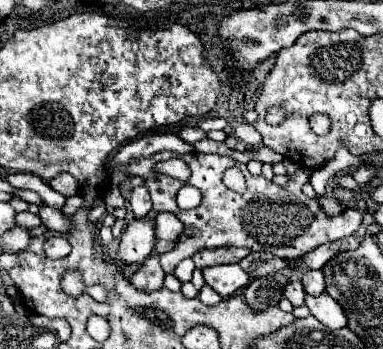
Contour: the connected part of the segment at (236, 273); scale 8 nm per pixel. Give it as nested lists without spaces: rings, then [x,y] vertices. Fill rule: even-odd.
[[[215,265],[201,269],[209,287],[213,287],[221,297],[229,297],[241,287],[245,287],[251,277],[239,265]]]

